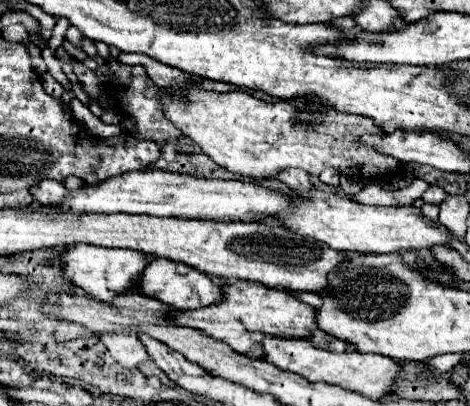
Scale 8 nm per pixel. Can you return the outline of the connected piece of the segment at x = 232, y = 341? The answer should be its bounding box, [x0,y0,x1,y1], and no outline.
[174,281,348,359]

